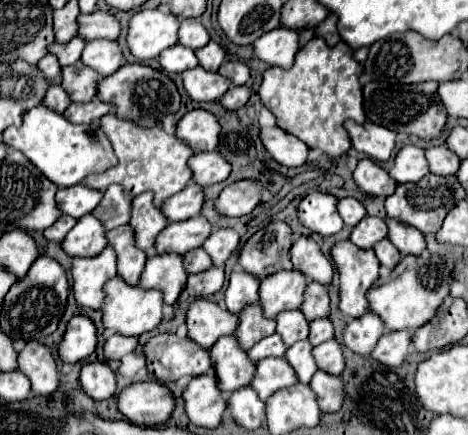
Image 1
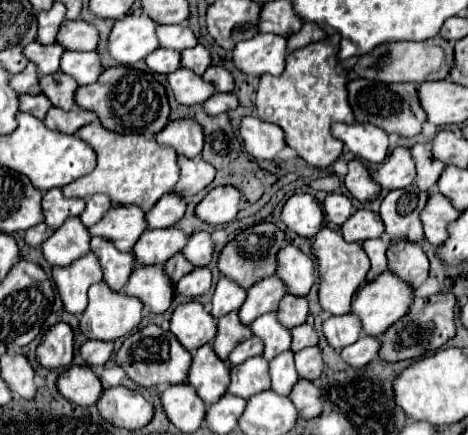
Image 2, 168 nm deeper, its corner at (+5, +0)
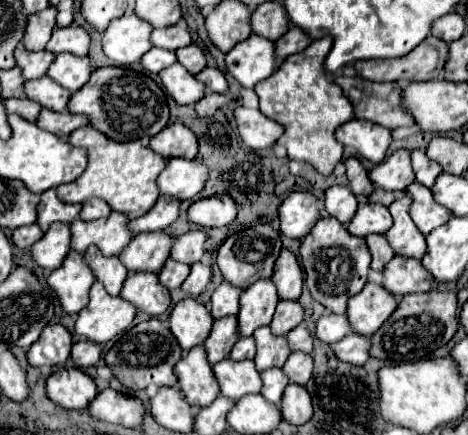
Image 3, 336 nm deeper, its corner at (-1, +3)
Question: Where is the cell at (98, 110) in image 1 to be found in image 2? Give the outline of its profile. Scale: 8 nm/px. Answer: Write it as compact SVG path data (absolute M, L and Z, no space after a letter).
M74 106L72 110L62 110L62 108L50 108L50 112L46 114L44 122L48 124L48 128L54 128L58 132L66 132L66 134L74 134L78 132L82 126L96 122L98 116L94 116L94 112L84 110L80 106Z

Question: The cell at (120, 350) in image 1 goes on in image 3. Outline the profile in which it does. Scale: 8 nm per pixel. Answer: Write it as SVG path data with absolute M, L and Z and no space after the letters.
M78 341L72 345L72 351L70 351L70 359L80 369L94 367L100 357L102 357L102 347L90 341Z

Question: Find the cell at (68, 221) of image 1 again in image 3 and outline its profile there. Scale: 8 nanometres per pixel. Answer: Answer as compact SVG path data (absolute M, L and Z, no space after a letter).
M34 223L34 225L28 225L28 227L18 227L12 231L12 243L14 247L20 247L20 249L26 249L30 245L34 245L44 233L40 231L40 227Z

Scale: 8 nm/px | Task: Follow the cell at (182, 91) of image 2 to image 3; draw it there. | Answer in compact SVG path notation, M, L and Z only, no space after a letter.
M174 63L166 69L162 69L158 75L162 79L166 93L178 105L194 105L206 93L204 85L200 85L200 81L196 81L194 75L190 75L180 63Z

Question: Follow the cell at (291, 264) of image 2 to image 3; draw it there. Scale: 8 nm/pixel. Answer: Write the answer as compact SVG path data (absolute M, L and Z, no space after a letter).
M282 249L276 265L274 265L274 273L272 273L272 283L278 289L278 297L280 299L298 299L302 293L302 283L304 283L304 273L302 267L298 263L298 259L288 251Z

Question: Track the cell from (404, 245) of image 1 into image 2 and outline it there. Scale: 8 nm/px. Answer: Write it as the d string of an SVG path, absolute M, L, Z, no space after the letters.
M404 238L388 242L388 268L394 270L410 286L418 288L428 276L428 258L418 242L408 242Z

